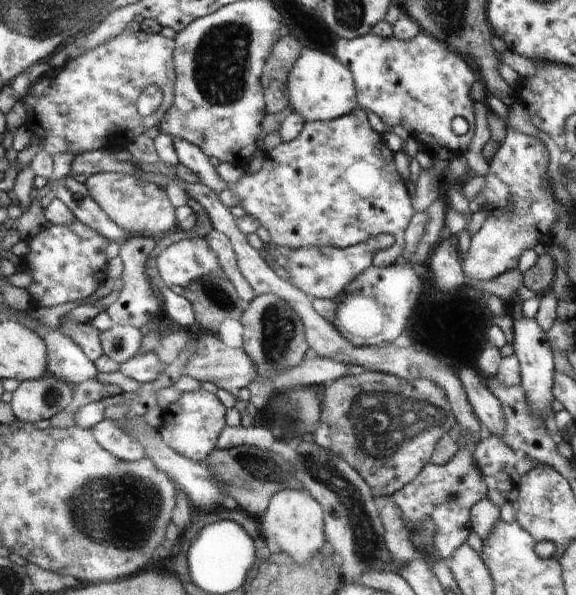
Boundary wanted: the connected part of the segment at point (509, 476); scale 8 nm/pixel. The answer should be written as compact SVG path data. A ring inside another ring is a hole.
M488 435L476 444L473 458L488 488L489 502L497 508L517 502L522 478L516 468L520 453L513 451L501 438Z

